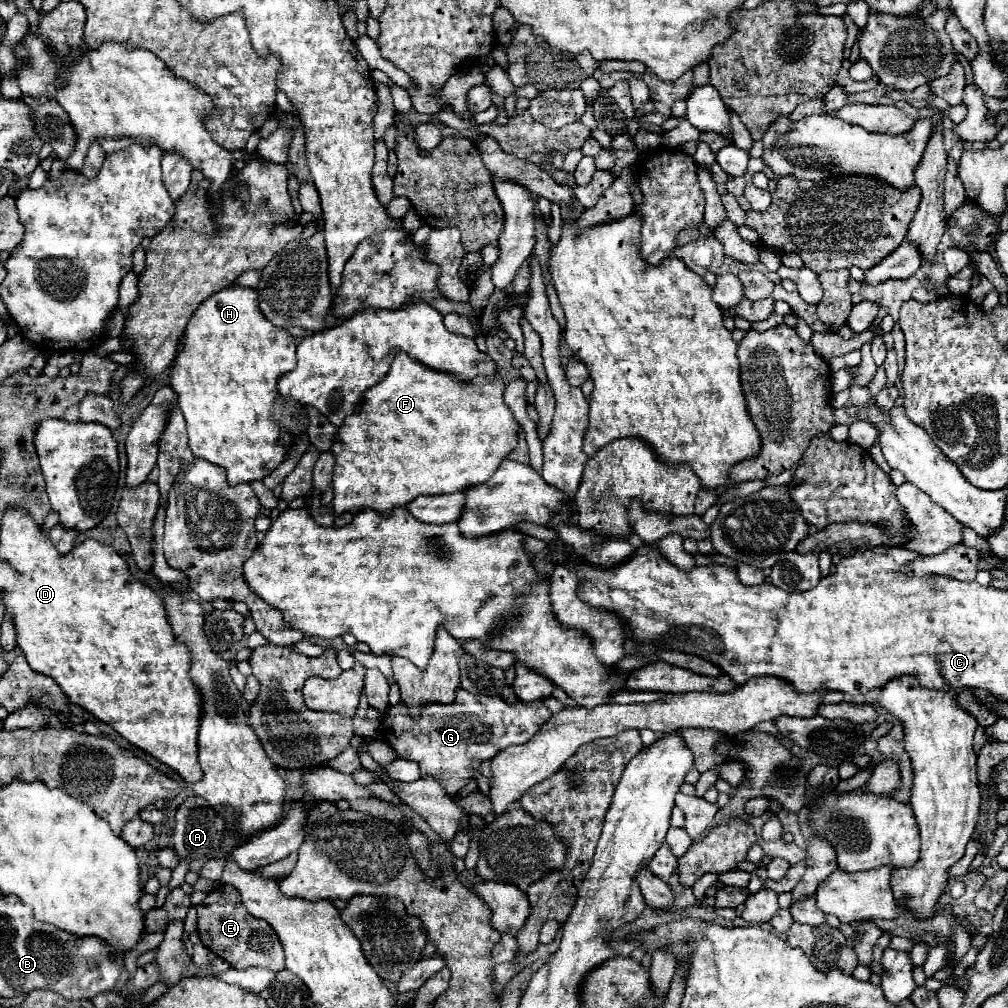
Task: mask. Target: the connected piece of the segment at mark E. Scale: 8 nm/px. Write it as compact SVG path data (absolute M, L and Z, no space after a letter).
M221 884L211 890L203 904L197 906L197 932L201 942L213 950L219 958L229 962L233 968L249 968L249 966L263 966L273 972L285 968L283 948L279 938L275 936L273 928L259 918L253 918L241 904L239 892L229 884Z

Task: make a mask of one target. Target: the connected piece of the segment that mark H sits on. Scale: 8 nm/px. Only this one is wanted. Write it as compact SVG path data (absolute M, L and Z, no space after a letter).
M231 286L205 300L187 324L185 348L177 354L171 370L171 388L177 392L179 408L187 420L189 448L193 456L225 468L227 482L231 486L243 482L251 484L269 476L287 456L283 440L279 440L279 432L287 430L295 440L309 426L307 410L285 402L277 390L279 376L291 372L295 366L297 358L293 336L287 330L273 326L269 320L263 320L259 308L255 308L253 288Z

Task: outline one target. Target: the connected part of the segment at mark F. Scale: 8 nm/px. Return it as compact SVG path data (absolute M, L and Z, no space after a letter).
M399 352L385 380L365 392L359 412L349 416L347 424L339 428L331 448L337 458L333 470L335 514L341 516L343 512L361 512L367 508L379 514L391 514L393 508L407 506L417 496L453 494L485 484L501 462L517 448L519 440L519 422L505 404L503 390L505 382L499 374L463 380L449 372L425 368L425 364Z

